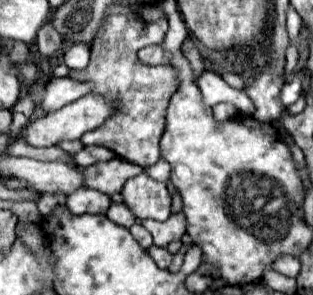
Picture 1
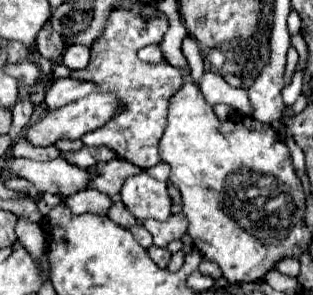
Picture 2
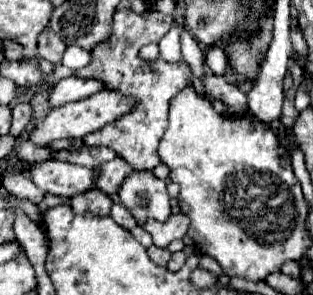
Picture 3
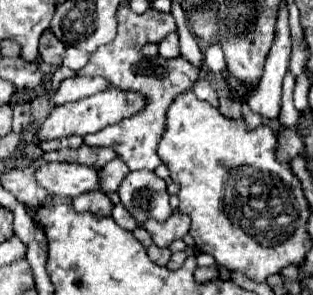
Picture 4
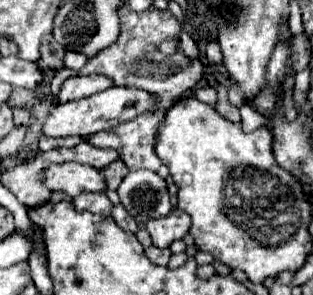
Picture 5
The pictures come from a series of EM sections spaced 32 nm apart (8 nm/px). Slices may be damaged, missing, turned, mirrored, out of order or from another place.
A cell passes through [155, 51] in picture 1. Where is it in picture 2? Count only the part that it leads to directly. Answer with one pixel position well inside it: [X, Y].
[150, 54]

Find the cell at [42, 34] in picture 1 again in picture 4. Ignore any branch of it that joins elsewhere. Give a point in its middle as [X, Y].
[51, 51]

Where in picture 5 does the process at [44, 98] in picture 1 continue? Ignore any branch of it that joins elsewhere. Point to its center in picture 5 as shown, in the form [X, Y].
[76, 88]

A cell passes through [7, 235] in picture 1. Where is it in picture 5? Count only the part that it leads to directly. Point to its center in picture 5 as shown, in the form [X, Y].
[3, 220]

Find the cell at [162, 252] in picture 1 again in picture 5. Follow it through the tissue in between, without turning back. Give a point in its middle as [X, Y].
[158, 256]

